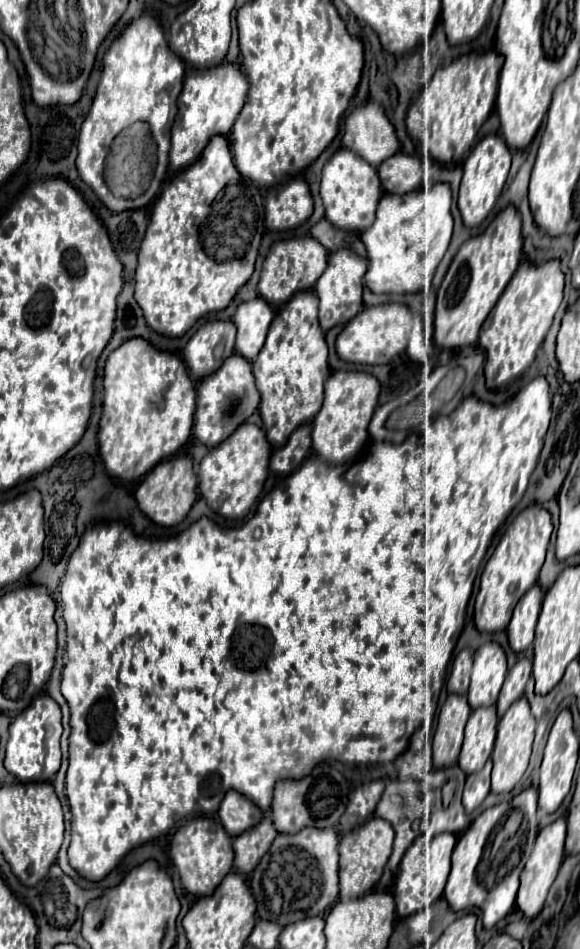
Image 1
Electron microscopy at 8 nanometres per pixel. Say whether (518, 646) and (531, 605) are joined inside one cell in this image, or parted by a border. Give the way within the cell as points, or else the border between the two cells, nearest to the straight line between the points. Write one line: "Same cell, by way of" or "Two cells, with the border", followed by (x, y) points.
Same cell, by way of (517, 624), (522, 618), (526, 605)

